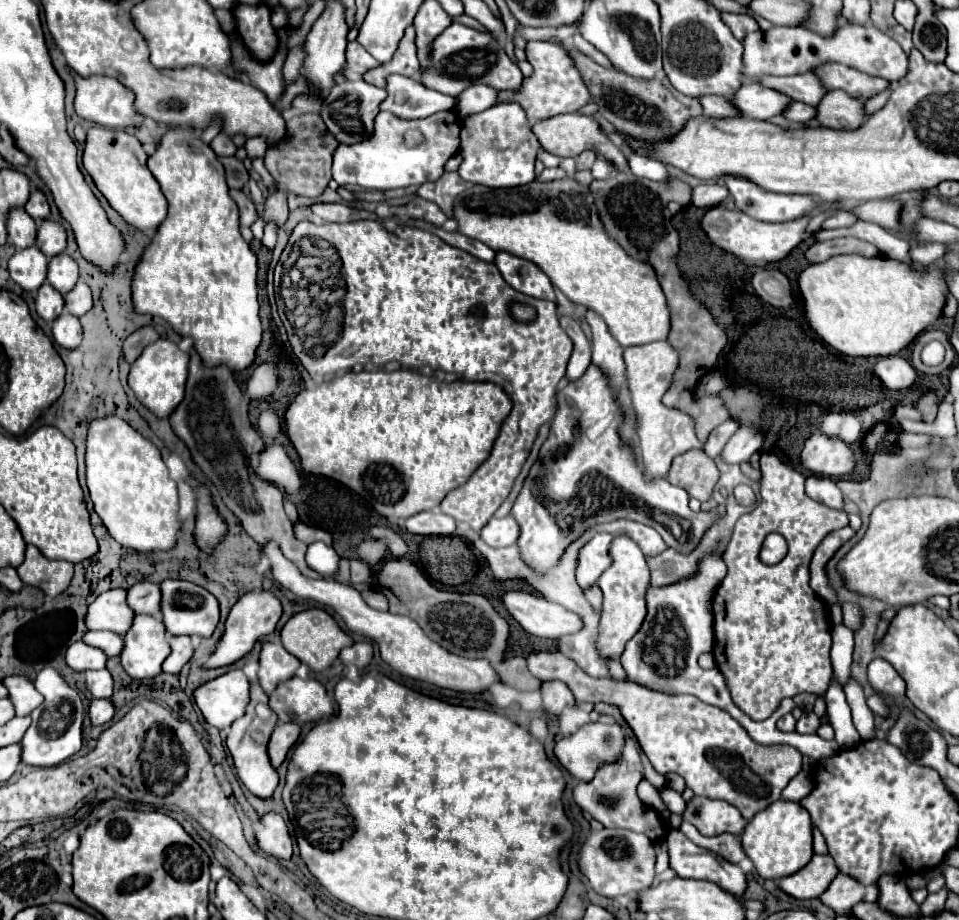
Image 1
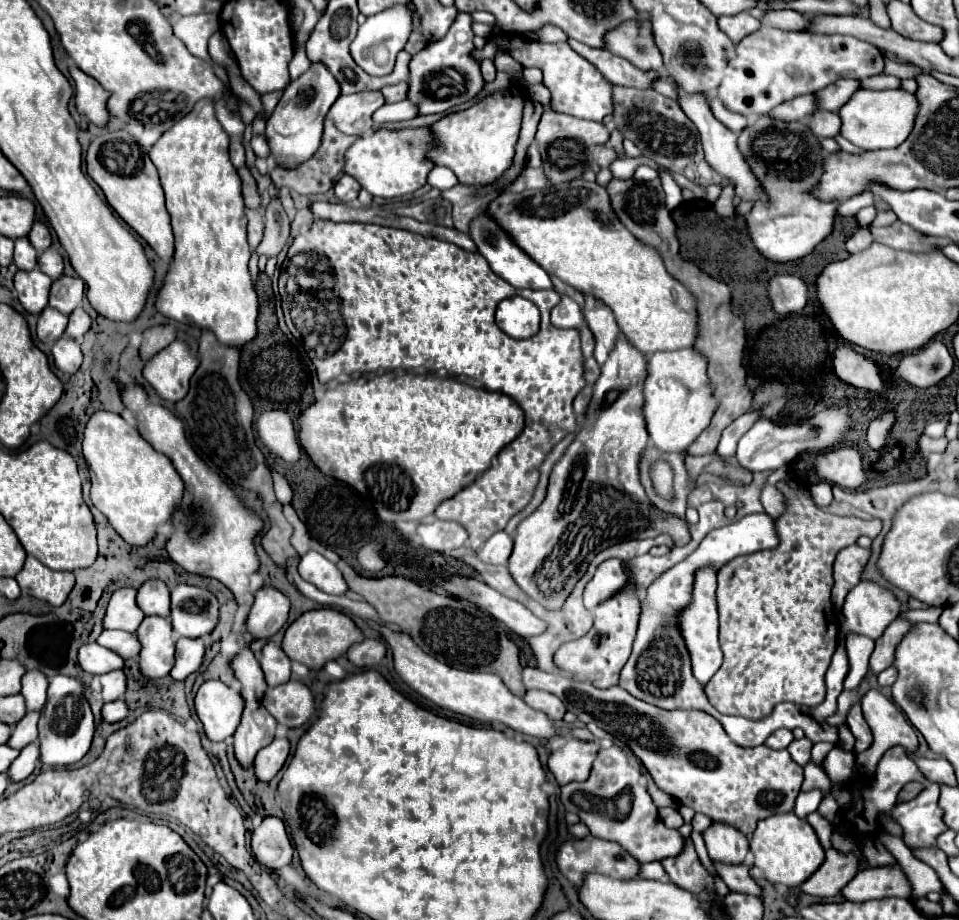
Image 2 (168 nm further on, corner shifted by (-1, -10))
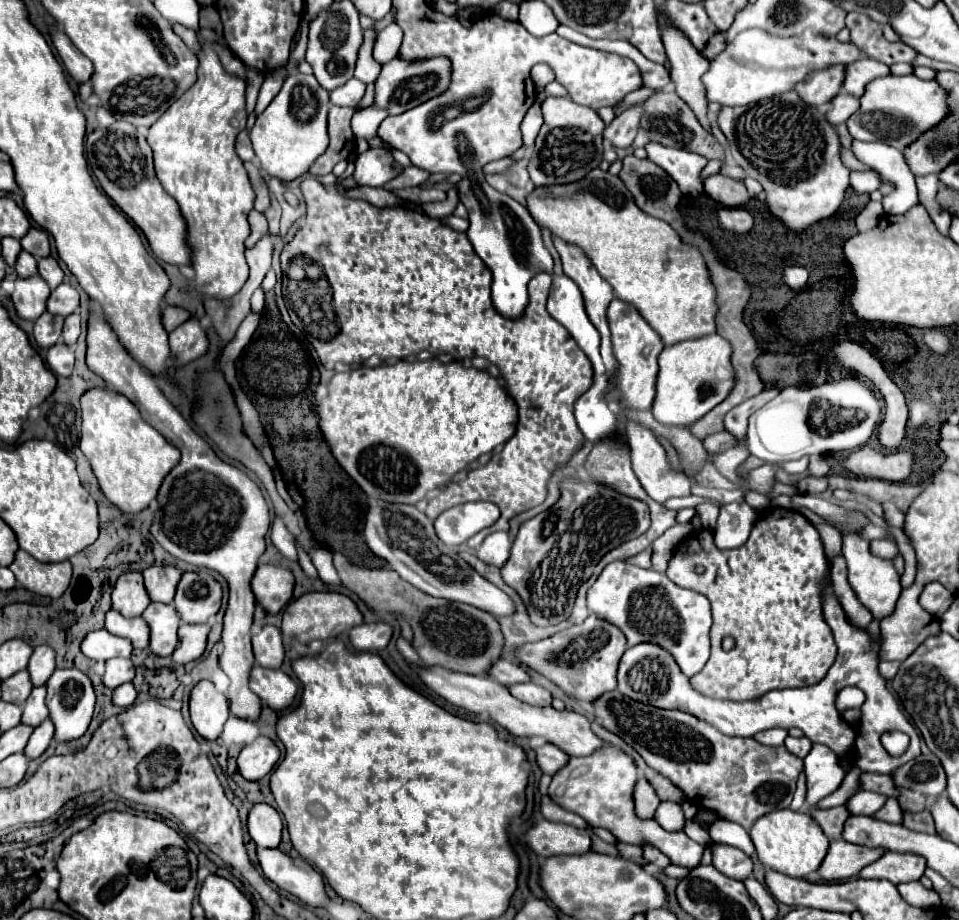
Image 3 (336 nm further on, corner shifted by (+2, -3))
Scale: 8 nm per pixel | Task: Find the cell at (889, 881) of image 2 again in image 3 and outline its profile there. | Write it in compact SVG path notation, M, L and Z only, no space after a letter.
M884 853L860 871L862 879L886 879L894 885L918 881L924 875L924 857L912 853Z

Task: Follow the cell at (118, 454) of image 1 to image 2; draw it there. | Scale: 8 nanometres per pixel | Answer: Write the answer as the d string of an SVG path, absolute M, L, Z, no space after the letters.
M99 410L91 414L87 428L83 432L83 456L89 466L89 478L91 478L91 500L93 506L99 508L111 526L121 534L121 538L129 544L143 546L155 536L155 528L163 522L171 520L171 514L175 512L175 504L183 496L183 480L175 472L171 460L151 448L151 444L133 428L129 426L119 414Z

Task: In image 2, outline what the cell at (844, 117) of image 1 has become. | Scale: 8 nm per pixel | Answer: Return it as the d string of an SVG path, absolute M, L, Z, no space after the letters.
M859 90L855 96L839 110L839 116L843 120L841 136L845 136L849 142L863 150L881 150L881 148L895 148L901 146L907 136L911 134L911 128L915 126L919 100L911 92L897 90L883 90L883 92L871 92L871 90Z

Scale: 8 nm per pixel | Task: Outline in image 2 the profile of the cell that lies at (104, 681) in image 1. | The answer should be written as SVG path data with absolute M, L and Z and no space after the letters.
M113 670L107 674L101 674L101 684L103 684L103 700L113 702L119 700L125 694L127 688L127 678L123 670Z

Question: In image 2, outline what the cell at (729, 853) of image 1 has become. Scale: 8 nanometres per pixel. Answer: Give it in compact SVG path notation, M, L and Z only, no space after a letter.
M715 864L719 876L725 880L725 884L729 886L729 890L735 892L743 892L743 894L751 894L761 898L761 888L759 884L749 876L749 866L747 864L739 864L739 866L731 866L731 864Z

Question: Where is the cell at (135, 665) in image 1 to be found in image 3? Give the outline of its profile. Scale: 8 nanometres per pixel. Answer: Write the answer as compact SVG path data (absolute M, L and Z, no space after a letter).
M150 603L142 613L142 619L150 627L150 651L156 657L170 657L178 643L178 625L180 619L170 605Z

